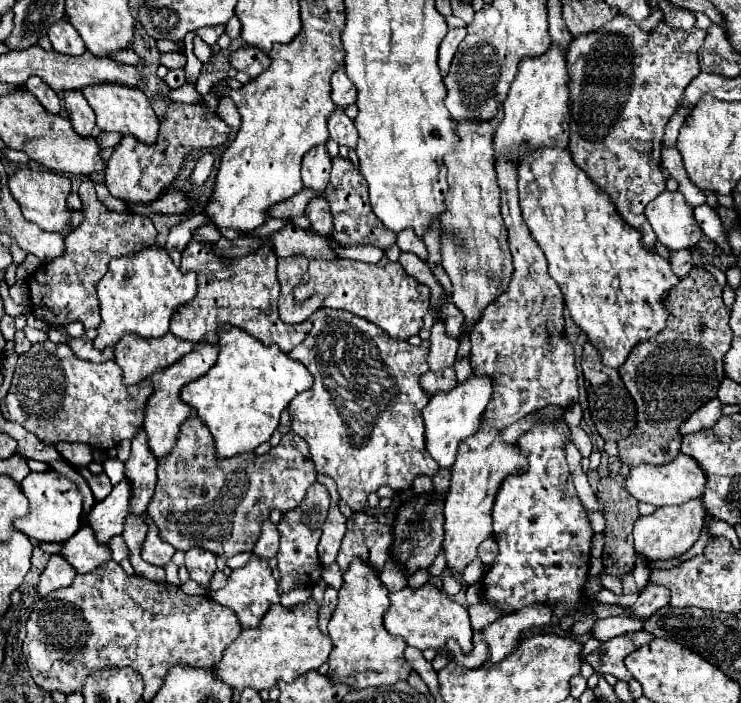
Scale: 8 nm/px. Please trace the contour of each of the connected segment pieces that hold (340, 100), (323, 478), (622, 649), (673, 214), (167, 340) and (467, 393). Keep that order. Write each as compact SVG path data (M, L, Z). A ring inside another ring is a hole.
M339 68L333 76L331 76L331 98L335 102L335 106L339 108L347 108L351 104L357 102L357 88L353 86L353 82L347 78L345 70Z
M317 473L317 481L320 482L321 484L323 484L331 497L331 507L333 506L337 506L339 502L339 494L338 494L338 490L337 490L337 485L334 482L334 480L332 478L330 478L327 475L321 475L319 473Z
M645 630L641 632L627 632L627 634L621 634L621 636L615 636L607 642L601 644L601 648L597 648L595 652L587 654L585 656L585 662L589 662L595 672L599 674L613 674L617 680L631 680L631 674L629 670L625 668L623 664L623 658L627 654L631 654L633 650L637 650L639 646L647 644L653 636Z
M661 192L647 204L645 216L657 238L669 250L693 248L703 234L693 216L693 208L685 202L681 192Z
M167 332L161 338L141 338L127 334L117 342L115 362L123 370L125 384L137 384L151 376L155 370L171 366L193 350L193 342L179 340L175 334Z
M471 374L465 382L457 384L449 392L437 392L429 404L421 410L425 420L425 436L427 436L427 450L441 468L451 468L457 456L457 446L461 440L473 436L481 424L481 414L487 408L487 402L493 394L493 380L489 376Z

